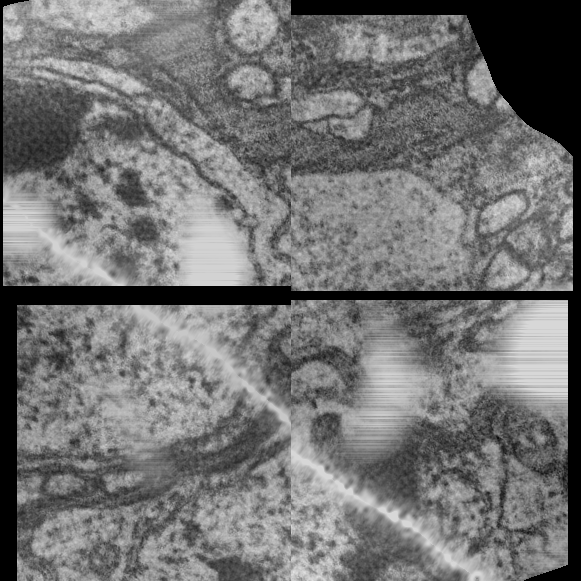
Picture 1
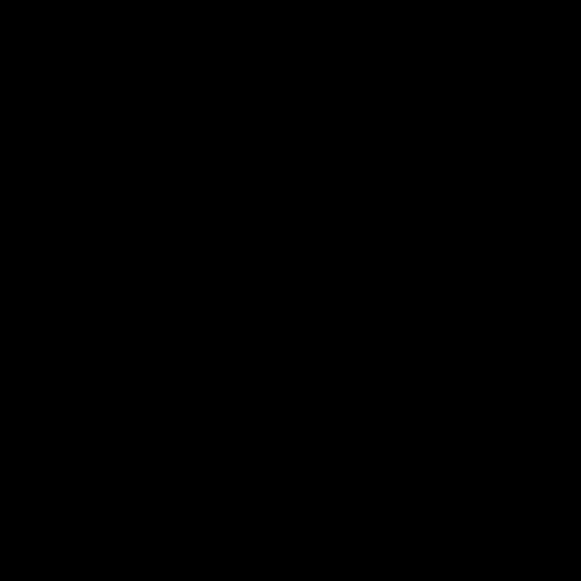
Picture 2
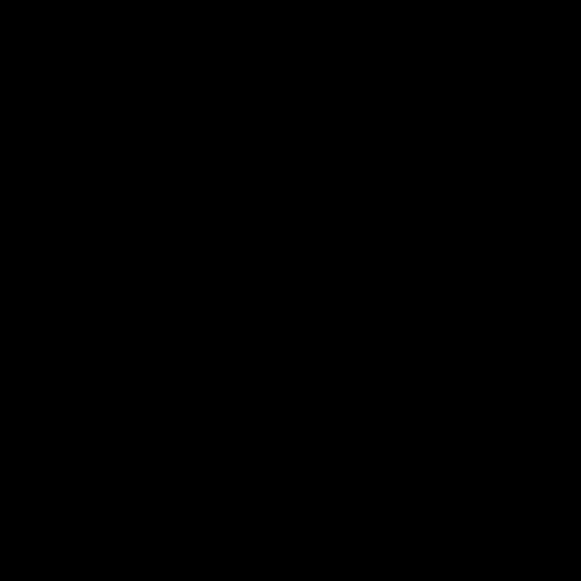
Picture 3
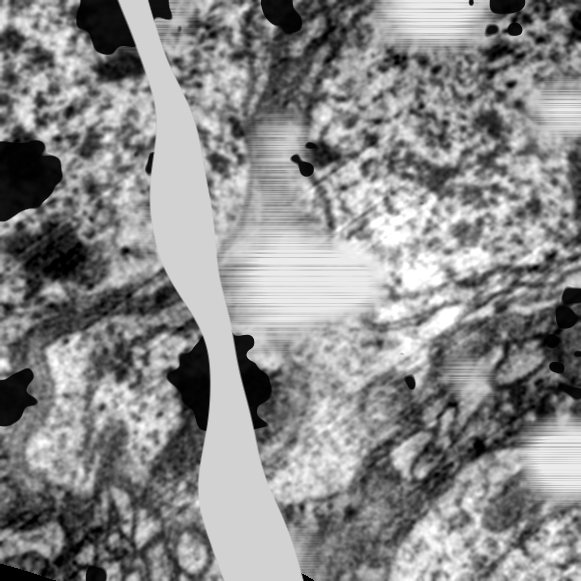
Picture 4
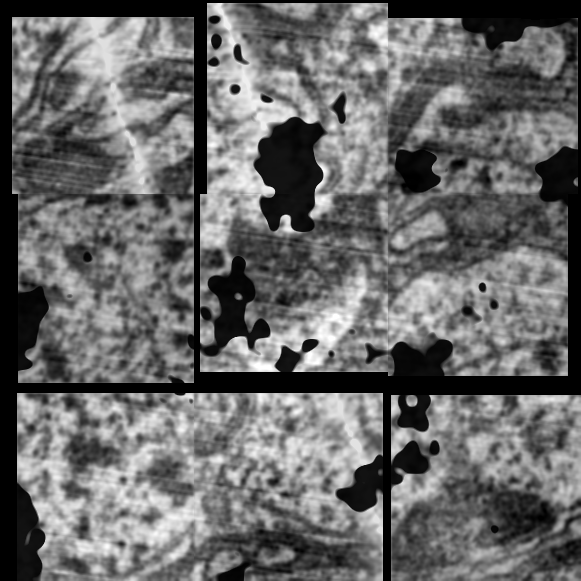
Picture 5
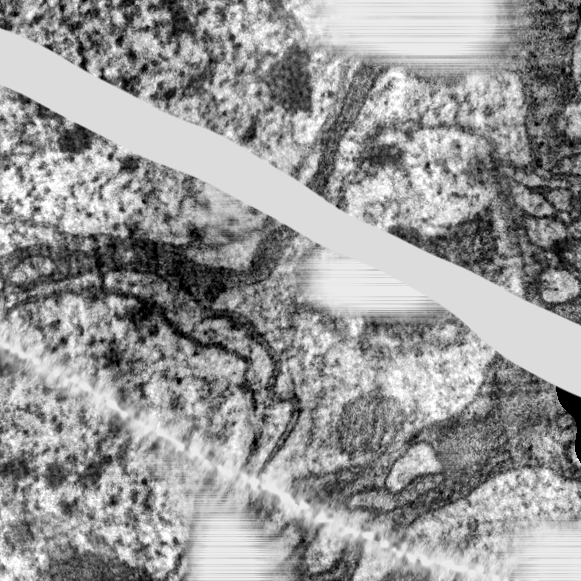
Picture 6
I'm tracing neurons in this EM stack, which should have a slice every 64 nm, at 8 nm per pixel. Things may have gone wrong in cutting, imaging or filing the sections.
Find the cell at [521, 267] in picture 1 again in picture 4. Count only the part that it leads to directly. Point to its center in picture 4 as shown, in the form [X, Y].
[148, 523]

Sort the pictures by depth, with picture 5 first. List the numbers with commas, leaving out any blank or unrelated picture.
5, 6, 4, 1

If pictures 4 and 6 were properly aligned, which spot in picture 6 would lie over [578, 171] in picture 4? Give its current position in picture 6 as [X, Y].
[88, 556]

